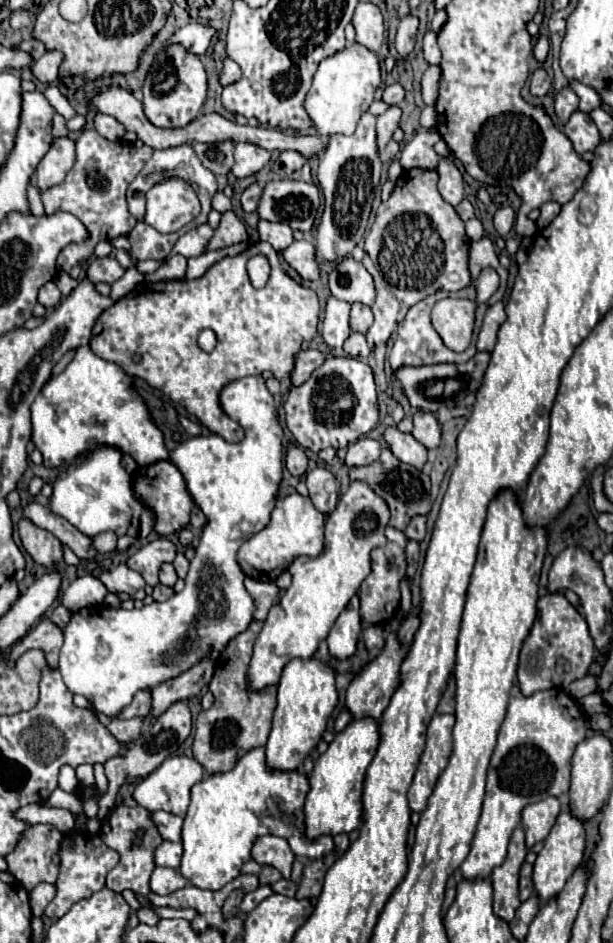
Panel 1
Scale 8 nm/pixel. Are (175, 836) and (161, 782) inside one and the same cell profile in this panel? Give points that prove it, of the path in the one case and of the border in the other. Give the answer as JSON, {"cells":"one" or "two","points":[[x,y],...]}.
{"cells":"two","points":[[150,812],[164,810],[165,812],[170,812],[171,814],[176,814],[177,816],[184,817]]}

